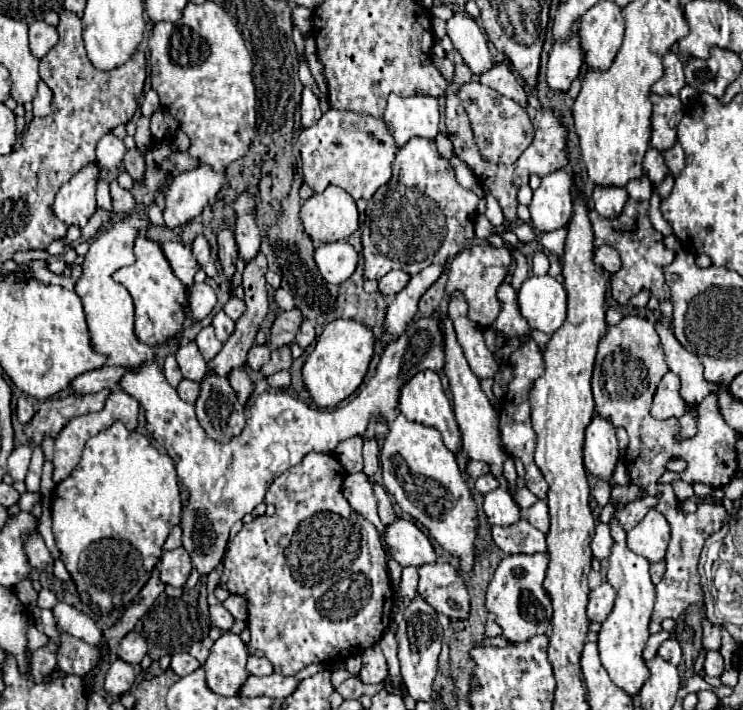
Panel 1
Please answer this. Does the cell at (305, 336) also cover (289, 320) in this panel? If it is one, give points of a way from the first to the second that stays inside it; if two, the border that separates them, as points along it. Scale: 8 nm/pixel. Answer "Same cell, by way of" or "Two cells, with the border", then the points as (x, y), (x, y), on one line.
Two cells, with the border (294, 342), (295, 336), (298, 334), (300, 325), (302, 324), (302, 321), (304, 321), (305, 318)

